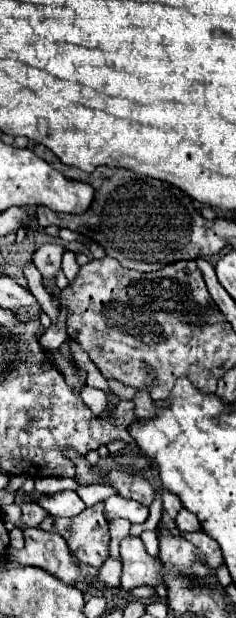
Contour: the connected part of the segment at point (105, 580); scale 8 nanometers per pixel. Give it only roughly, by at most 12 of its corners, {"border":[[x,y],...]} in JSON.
{"border":[[108,558],[98,568],[98,582],[120,590],[122,562]]}

